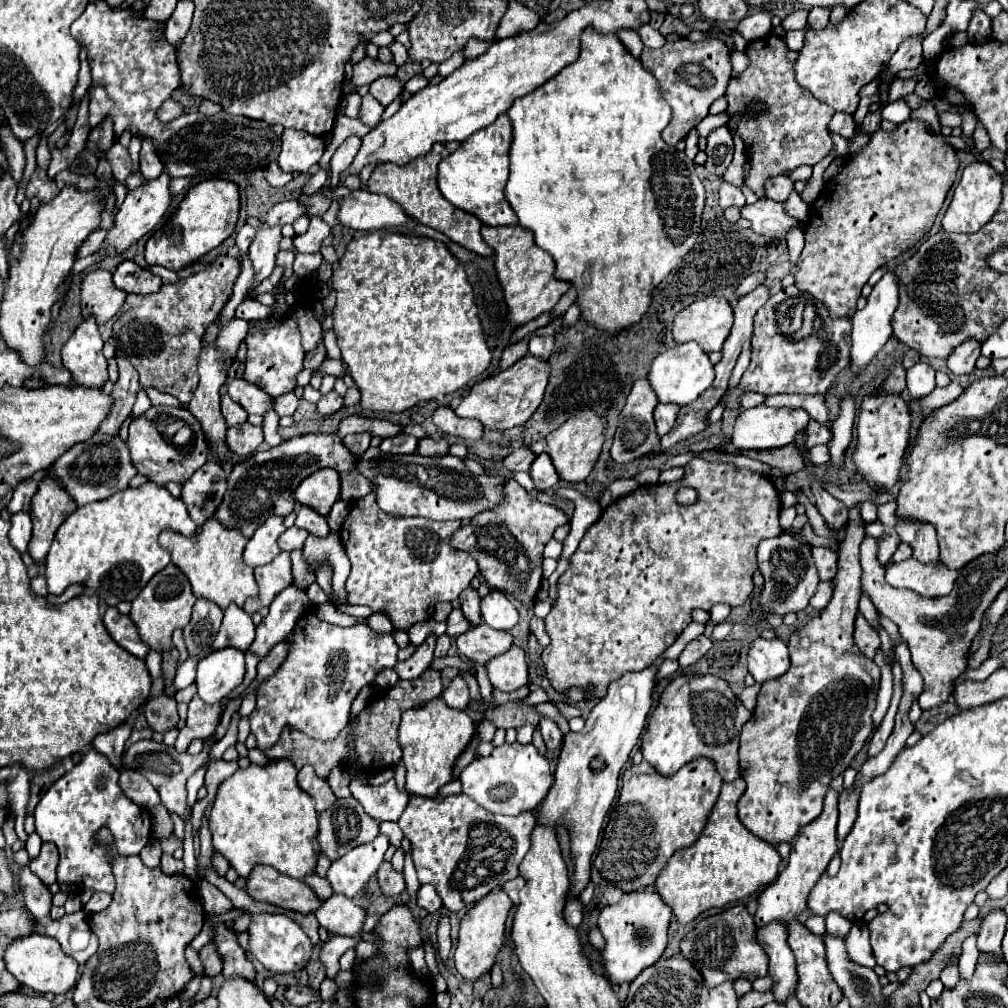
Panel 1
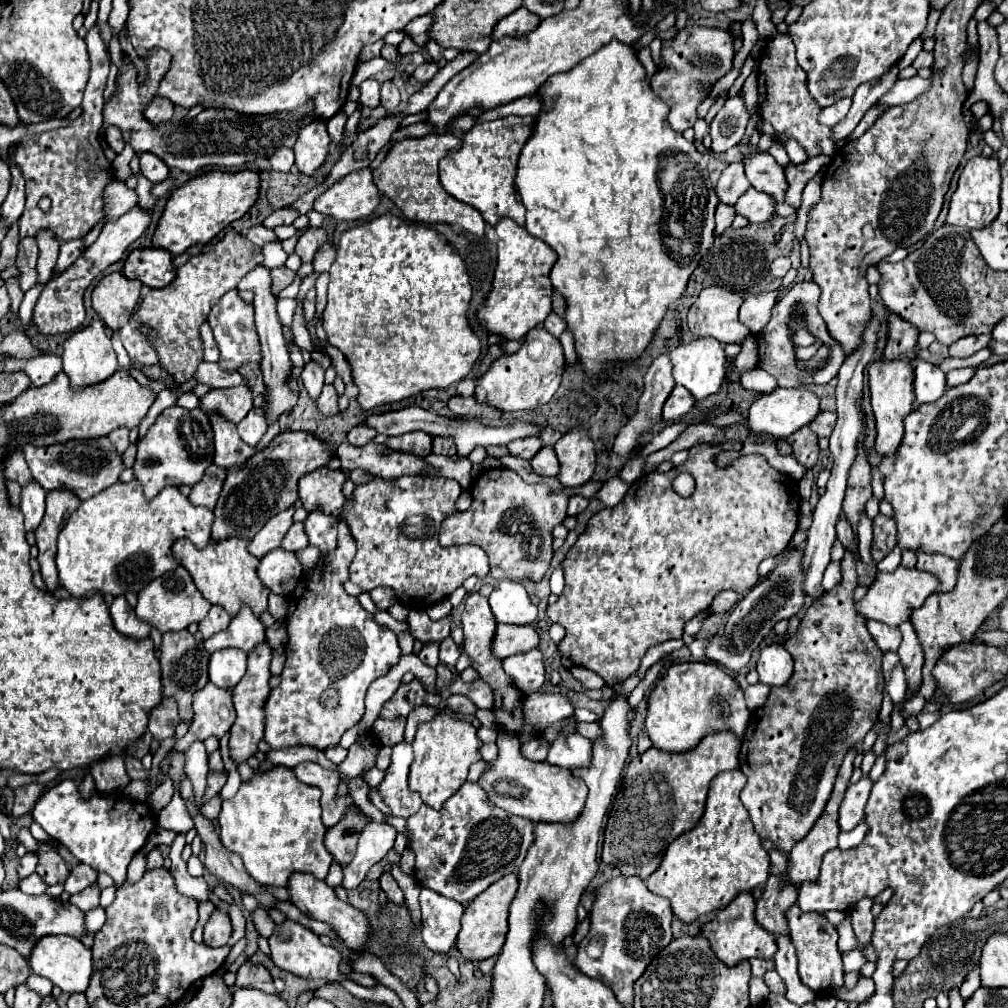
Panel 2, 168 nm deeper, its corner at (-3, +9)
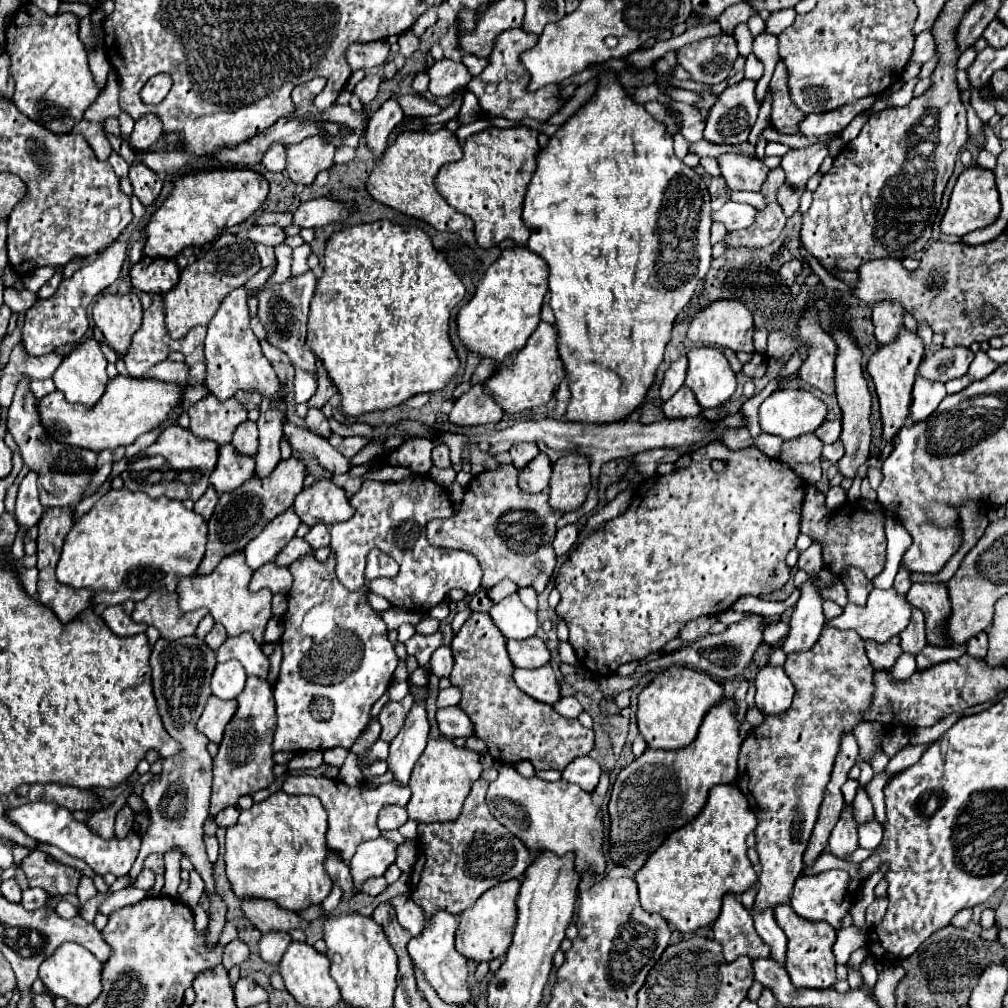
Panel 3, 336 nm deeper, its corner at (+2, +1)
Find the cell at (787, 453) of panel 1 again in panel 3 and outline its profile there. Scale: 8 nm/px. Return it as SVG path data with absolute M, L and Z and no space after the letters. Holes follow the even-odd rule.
M810 432L802 434L794 440L786 440L782 446L782 464L790 466L806 484L816 484L822 476L820 470L820 456L822 456L822 442Z

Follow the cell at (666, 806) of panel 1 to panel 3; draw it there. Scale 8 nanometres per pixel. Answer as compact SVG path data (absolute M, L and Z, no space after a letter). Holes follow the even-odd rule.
M724 698L722 706L716 706L714 710L708 710L706 720L702 722L696 740L682 748L682 750L652 750L646 748L646 752L636 758L632 764L628 764L624 770L618 772L616 782L612 786L612 796L608 804L610 812L610 860L616 866L624 866L630 872L638 872L650 854L662 846L662 842L678 828L692 822L700 810L706 804L708 790L716 786L718 782L734 782L736 778L736 760L740 752L740 736L738 736L738 722L734 718L736 706L732 698Z

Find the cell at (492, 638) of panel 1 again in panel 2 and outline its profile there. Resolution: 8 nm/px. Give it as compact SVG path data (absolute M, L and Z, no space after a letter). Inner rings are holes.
M499 624L493 640L493 654L499 658L523 654L527 650L539 648L539 634L535 626L507 626Z

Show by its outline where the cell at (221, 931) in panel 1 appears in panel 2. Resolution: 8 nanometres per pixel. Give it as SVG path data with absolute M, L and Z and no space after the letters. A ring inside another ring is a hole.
M245 962L241 966L241 970L237 972L235 988L255 988L255 990L261 990L261 992L275 994L271 974L263 966L255 966L251 962Z

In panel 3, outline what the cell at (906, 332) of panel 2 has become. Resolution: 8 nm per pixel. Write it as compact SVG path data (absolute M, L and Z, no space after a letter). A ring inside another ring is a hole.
M880 302L872 310L872 322L874 322L874 334L880 346L888 346L888 342L896 342L900 334L900 326L904 320L904 310L898 306L898 302Z

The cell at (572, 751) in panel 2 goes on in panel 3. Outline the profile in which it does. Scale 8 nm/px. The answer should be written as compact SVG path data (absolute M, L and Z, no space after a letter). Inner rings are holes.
M578 756L562 770L562 778L582 786L586 792L592 792L598 784L600 772L602 770L596 760L592 760L590 756Z

